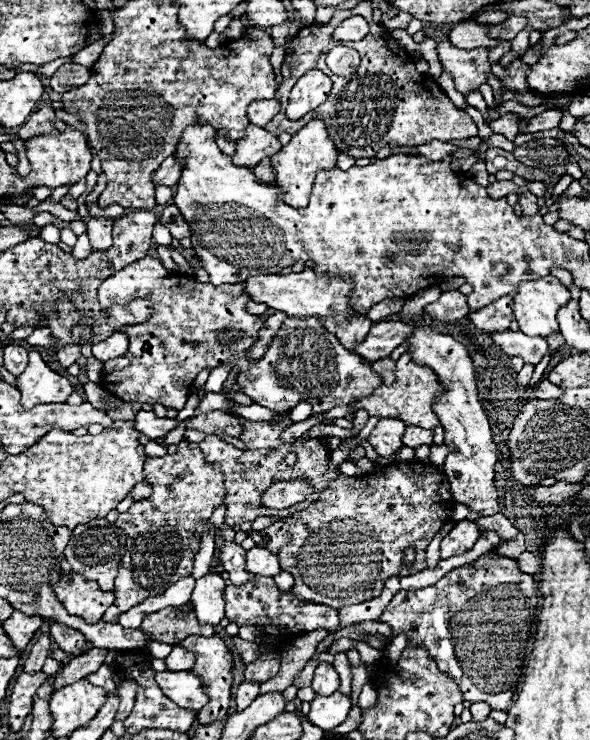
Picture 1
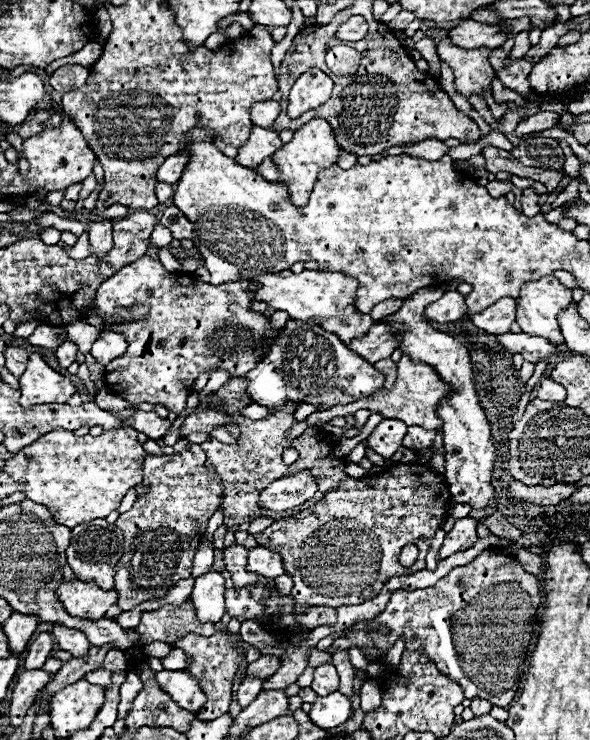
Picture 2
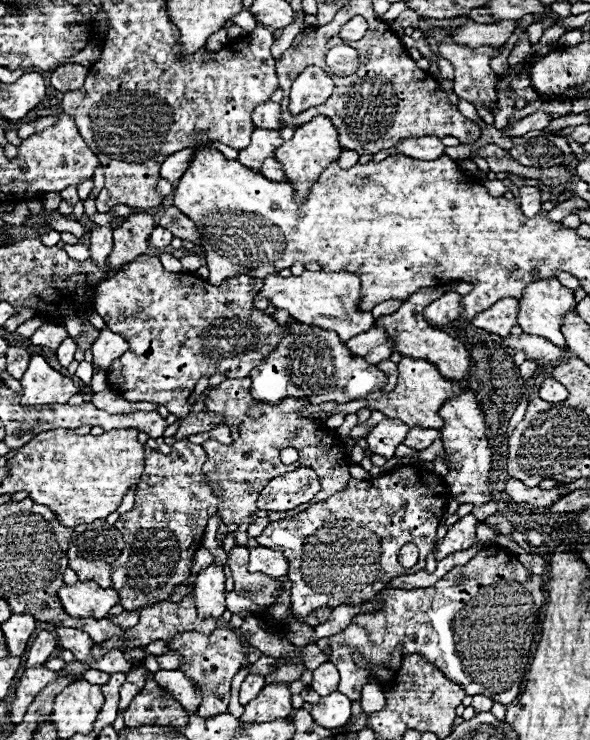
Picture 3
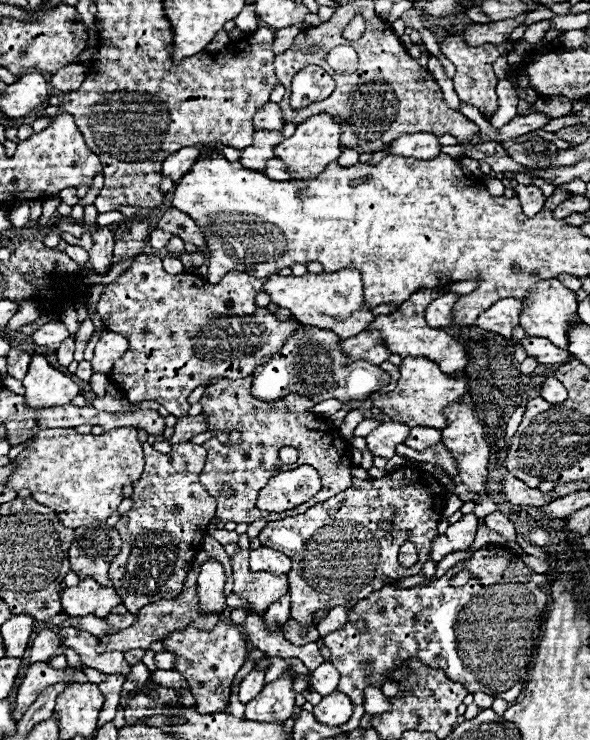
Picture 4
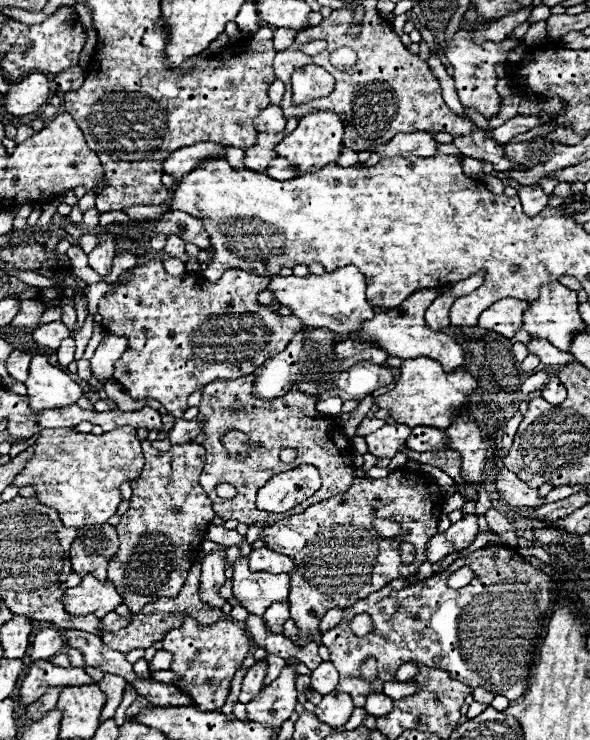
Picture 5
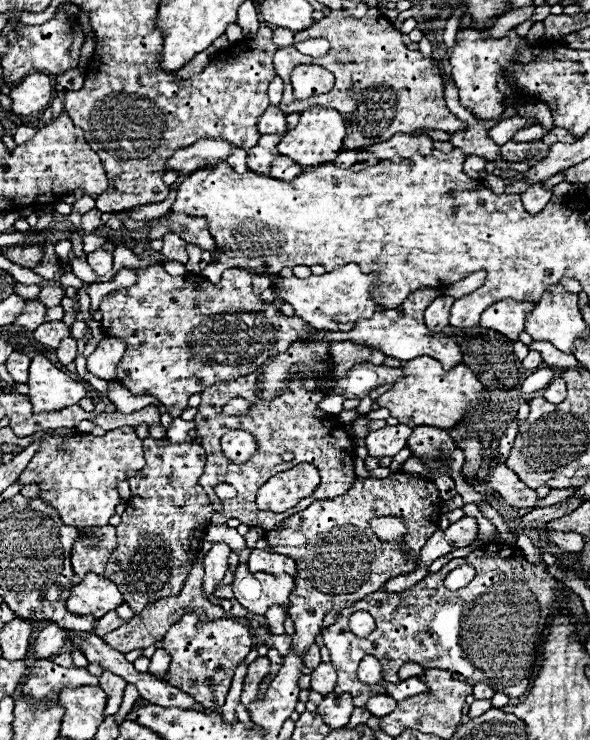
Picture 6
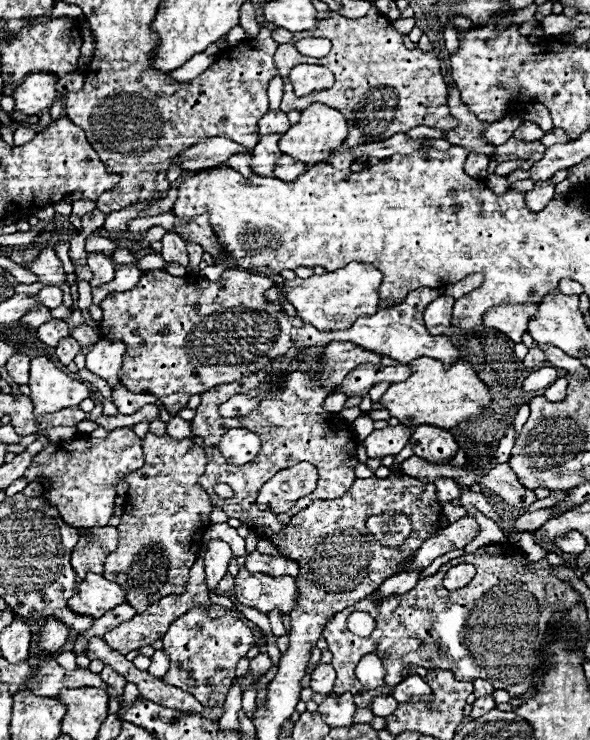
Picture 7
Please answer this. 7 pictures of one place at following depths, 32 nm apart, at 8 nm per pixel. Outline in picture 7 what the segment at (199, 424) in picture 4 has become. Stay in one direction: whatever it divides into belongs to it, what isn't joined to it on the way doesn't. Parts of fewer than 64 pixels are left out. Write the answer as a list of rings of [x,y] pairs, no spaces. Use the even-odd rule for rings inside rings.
[[[172,416],[168,420],[168,426],[166,426],[166,432],[170,436],[176,436],[176,438],[184,438],[184,436],[192,436],[192,430],[190,430],[190,422],[178,418],[178,416]]]

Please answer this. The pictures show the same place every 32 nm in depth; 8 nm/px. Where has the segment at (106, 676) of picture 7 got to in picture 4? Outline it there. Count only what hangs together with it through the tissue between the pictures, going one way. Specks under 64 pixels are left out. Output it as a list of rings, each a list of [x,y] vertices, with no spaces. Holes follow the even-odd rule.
[[[108,676],[104,682],[100,682],[100,690],[102,694],[106,696],[106,702],[104,702],[104,708],[100,710],[100,724],[106,724],[108,720],[114,720],[114,714],[120,706],[120,692],[122,692],[122,686],[124,686],[124,676]]]

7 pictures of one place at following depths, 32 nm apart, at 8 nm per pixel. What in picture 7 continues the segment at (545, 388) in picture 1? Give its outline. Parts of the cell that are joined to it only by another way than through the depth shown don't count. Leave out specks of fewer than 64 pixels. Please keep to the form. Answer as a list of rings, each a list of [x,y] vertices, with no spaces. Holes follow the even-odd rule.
[[[558,378],[556,382],[552,382],[552,384],[546,388],[544,396],[546,396],[548,400],[552,400],[552,402],[560,402],[560,400],[564,400],[564,396],[566,396],[566,388],[568,388],[568,380],[566,380],[566,378]]]

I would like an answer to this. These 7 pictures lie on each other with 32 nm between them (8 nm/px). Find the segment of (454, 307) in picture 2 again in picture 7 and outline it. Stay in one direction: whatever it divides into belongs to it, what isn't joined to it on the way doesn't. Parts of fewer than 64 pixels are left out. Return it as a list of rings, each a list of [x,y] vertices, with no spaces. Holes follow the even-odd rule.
[[[438,296],[424,310],[424,326],[432,336],[442,336],[452,326],[452,304],[454,298]]]

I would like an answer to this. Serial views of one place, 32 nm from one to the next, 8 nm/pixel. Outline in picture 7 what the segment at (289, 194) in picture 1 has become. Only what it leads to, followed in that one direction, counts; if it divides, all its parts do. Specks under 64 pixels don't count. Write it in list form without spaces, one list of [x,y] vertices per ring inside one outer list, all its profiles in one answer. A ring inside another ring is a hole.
[[[314,102],[302,112],[298,124],[290,126],[288,132],[282,134],[280,150],[296,160],[304,160],[306,164],[318,164],[324,158],[328,158],[332,154],[332,150],[346,140],[346,136],[348,136],[348,122],[346,122],[344,114],[322,102]]]

